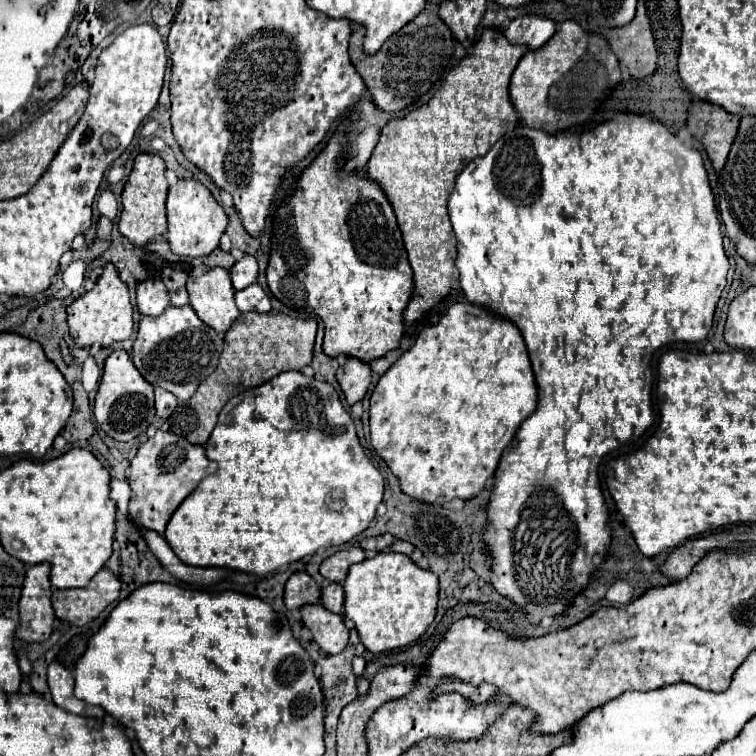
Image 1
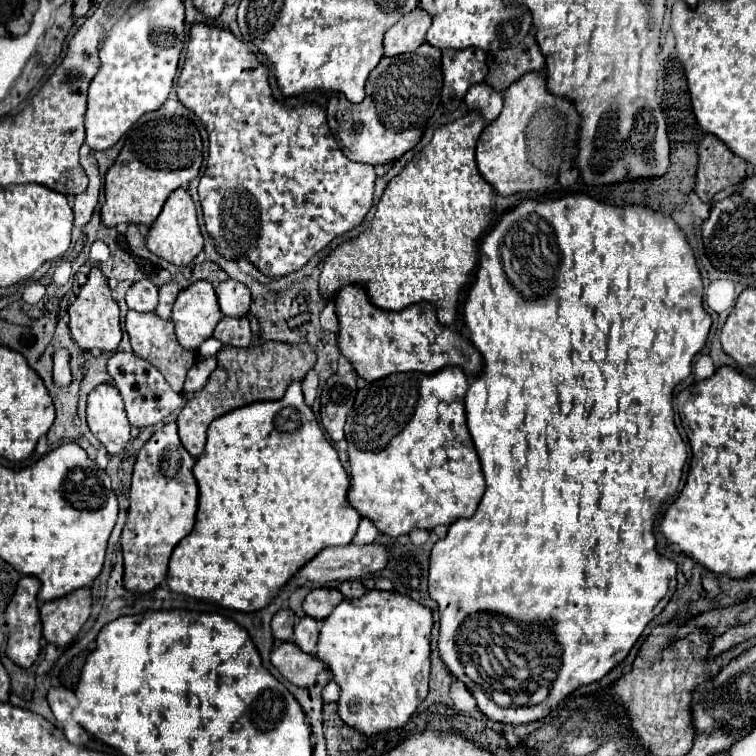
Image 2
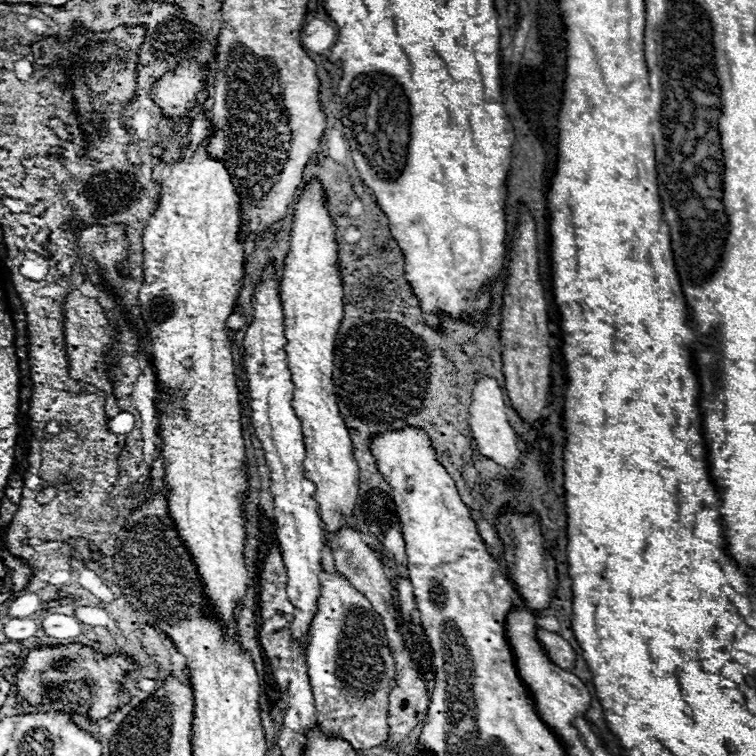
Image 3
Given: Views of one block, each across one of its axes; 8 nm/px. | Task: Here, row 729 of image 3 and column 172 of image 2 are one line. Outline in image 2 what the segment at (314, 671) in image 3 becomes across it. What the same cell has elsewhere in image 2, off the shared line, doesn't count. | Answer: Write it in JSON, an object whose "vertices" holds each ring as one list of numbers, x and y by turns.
{"vertices":[[130,310,128,316,126,316,126,332,130,336,134,354,138,358,150,362,152,366,156,366,160,370,160,374,166,378,166,382,172,386,174,392,182,392,184,382,186,382,186,374,194,366,194,362,196,362,196,352,184,350,178,344,176,334,174,334,174,324,170,320,162,320,154,312,142,314,142,312]]}

